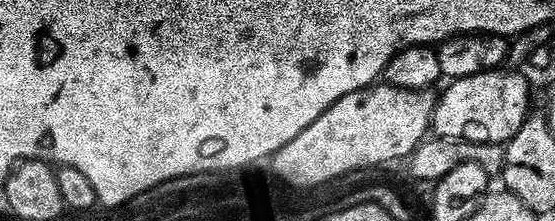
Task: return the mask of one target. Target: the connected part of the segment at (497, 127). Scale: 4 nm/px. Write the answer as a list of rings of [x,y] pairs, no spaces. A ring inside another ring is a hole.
[[[497,68],[483,70],[474,76],[462,76],[451,79],[444,91],[439,91],[436,106],[432,109],[431,133],[437,138],[461,138],[463,142],[509,142],[522,128],[525,118],[530,113],[528,107],[528,82],[516,68]]]

